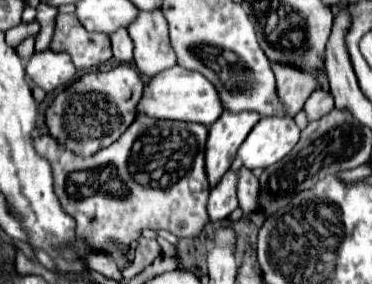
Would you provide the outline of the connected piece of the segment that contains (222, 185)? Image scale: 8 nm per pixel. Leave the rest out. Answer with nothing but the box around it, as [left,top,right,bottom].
[208,170,238,222]

